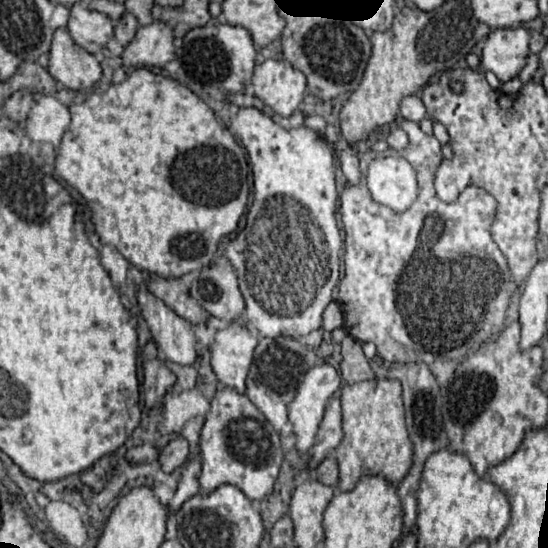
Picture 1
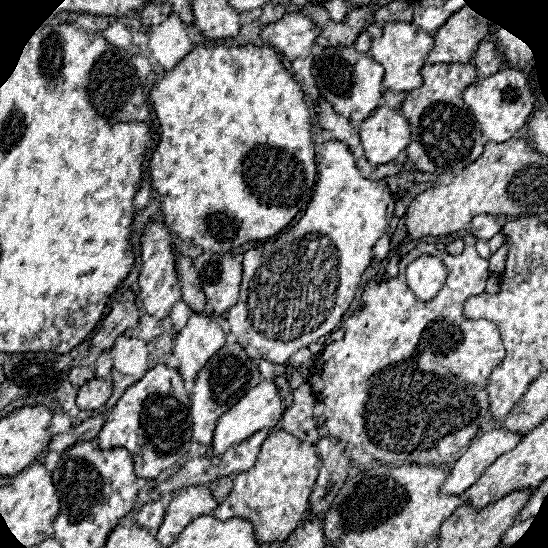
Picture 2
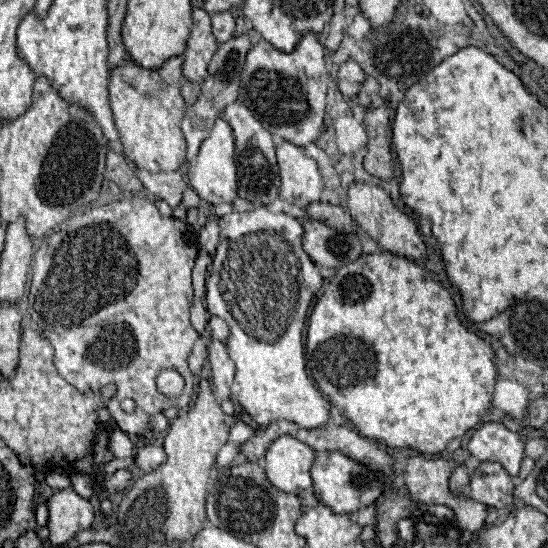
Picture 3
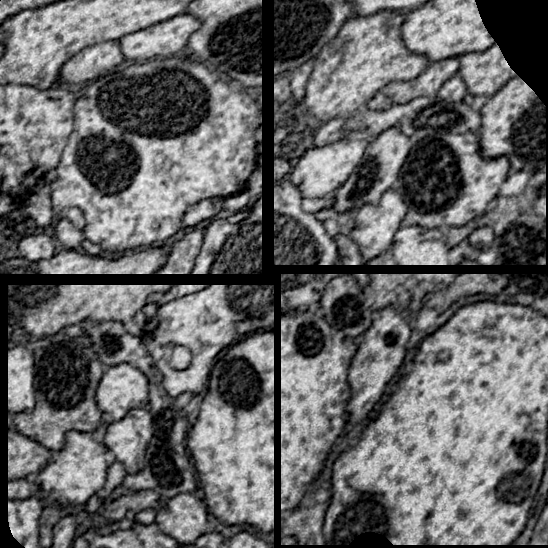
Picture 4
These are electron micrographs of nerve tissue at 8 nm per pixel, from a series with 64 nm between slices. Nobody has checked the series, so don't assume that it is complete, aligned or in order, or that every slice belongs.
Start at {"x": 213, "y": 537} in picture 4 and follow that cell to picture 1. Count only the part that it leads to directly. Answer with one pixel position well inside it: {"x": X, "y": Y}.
{"x": 123, "y": 31}

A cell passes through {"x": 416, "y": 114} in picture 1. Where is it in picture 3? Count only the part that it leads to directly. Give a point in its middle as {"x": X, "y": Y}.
{"x": 149, "y": 456}

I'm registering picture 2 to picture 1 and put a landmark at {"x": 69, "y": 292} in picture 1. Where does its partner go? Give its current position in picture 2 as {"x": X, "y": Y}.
{"x": 93, "y": 198}

